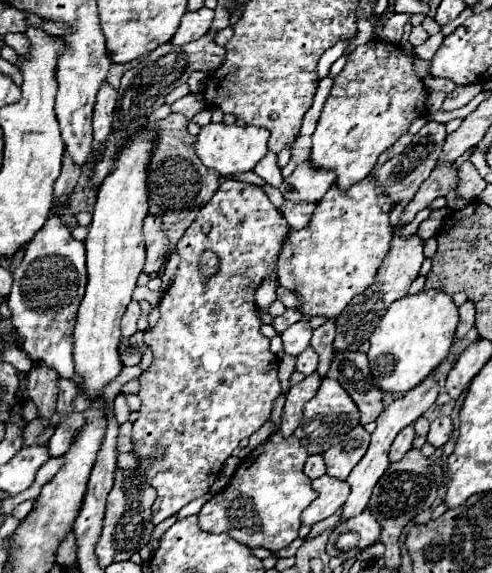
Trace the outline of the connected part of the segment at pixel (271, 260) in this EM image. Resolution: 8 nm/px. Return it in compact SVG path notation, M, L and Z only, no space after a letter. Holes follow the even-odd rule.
M223 180L175 246L181 264L175 282L159 304L161 316L157 324L145 330L145 344L153 352L153 364L139 378L139 398L143 404L133 424L135 452L141 456L139 470L145 470L147 482L159 494L153 504L153 524L163 522L191 500L207 494L223 462L239 442L257 432L271 416L273 402L281 394L281 384L277 378L277 356L269 350L269 338L259 332L263 322L257 312L255 292L275 272L277 256L287 234L289 224L259 186ZM203 224L211 224L209 234L203 234ZM203 250L213 250L221 258L219 274L209 280L199 276L199 256Z

